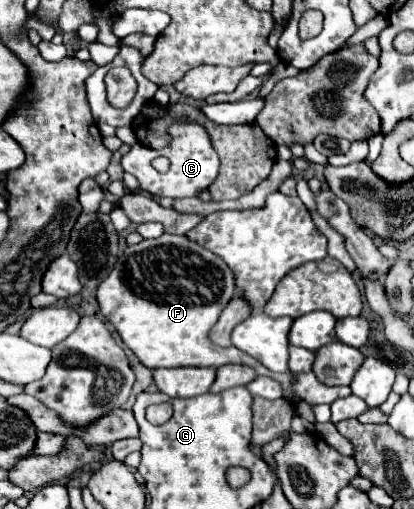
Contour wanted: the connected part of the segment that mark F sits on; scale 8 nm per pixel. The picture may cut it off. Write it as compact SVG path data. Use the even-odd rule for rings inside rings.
M162 234L154 240L142 240L136 246L128 246L122 258L114 264L112 272L106 280L100 282L96 290L96 300L100 306L102 316L116 328L122 342L136 354L140 364L146 368L178 368L178 366L224 366L224 364L248 364L256 372L260 366L258 360L242 354L238 348L230 346L222 350L208 340L208 332L218 320L218 314L234 296L234 278L230 268L220 260L214 258L202 246L194 246L186 236L172 236Z

